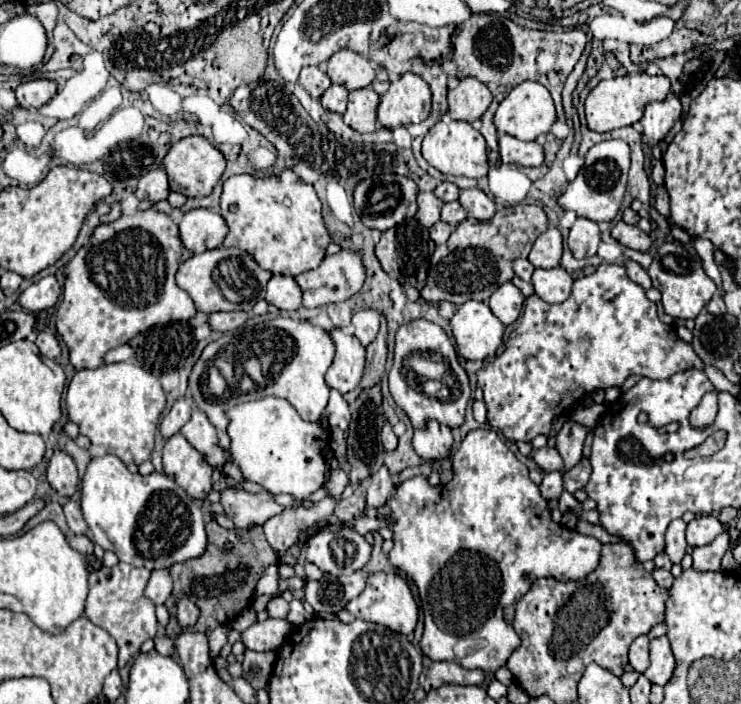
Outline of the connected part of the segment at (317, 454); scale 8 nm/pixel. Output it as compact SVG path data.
M278 397L240 403L228 409L228 417L232 463L240 467L246 481L260 483L270 493L290 493L296 499L306 499L324 485L328 469L324 449L330 437L320 423L302 421L296 409Z

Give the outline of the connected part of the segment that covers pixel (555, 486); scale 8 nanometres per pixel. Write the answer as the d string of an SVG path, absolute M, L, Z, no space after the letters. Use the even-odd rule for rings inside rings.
M552 471L552 473L546 473L542 483L540 483L540 491L542 491L542 497L546 501L550 499L558 499L560 493L564 491L562 487L562 473L560 471Z

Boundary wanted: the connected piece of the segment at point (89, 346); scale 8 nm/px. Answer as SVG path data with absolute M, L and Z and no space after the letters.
M146 209L134 215L122 215L114 223L98 225L88 243L66 267L64 299L56 311L56 329L70 349L72 365L76 369L96 369L102 365L106 351L128 343L134 335L154 325L192 319L196 315L196 307L190 295L184 293L174 281L176 269L188 257L192 257L192 253L184 249L178 225L166 213Z

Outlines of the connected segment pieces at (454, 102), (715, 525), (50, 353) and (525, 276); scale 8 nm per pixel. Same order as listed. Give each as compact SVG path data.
M466 77L458 83L456 89L448 91L448 115L460 121L480 119L492 103L490 89L476 77Z
M700 515L688 523L686 541L692 547L702 547L722 533L722 523L712 515Z
M42 331L42 333L38 335L38 339L36 339L36 345L38 345L40 353L42 353L42 355L46 355L46 357L50 357L50 359L60 357L60 353L62 353L60 343L58 343L58 339L56 339L56 335L54 335L54 333L50 333L50 331Z
M516 259L516 261L514 261L514 273L516 273L522 281L530 281L532 271L534 271L534 267L532 267L532 263L530 263L528 259Z

